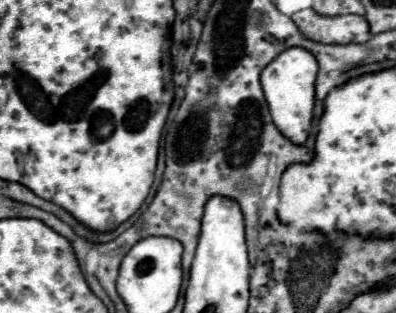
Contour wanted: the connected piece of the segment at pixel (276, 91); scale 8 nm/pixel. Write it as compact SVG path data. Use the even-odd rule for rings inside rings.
M288 48L278 58L274 58L262 70L262 88L270 106L272 120L276 128L292 140L292 144L304 144L312 126L314 116L314 84L318 74L316 58L304 48Z

